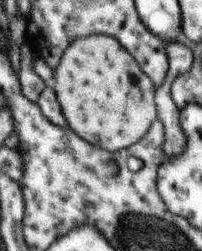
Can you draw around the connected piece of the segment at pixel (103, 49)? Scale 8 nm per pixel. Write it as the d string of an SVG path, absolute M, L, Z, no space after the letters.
M90 35L84 38L76 39L70 47L67 48L61 59L61 63L58 68L54 70L54 78L56 79L55 91L57 92L58 100L60 101L62 110L64 110L65 117L67 118L69 127L81 136L84 140L91 142L95 145L103 146L105 149L108 149L108 152L120 151L123 148L130 147L131 144L138 142L147 134L150 130L151 124L156 118L157 112L154 112L154 86L152 86L152 81L148 78L148 75L139 67L139 64L136 64L135 57L131 55L119 43L119 41L114 40L111 36L108 35Z

